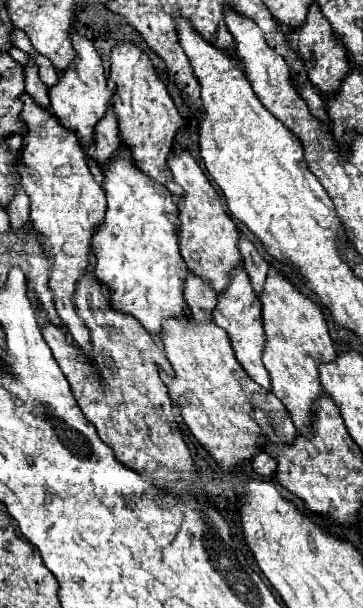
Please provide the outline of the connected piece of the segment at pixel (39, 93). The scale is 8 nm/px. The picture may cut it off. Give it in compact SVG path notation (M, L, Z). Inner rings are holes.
M30 59L28 65L24 67L24 75L26 75L26 93L34 99L36 105L44 107L46 111L50 111L50 99L48 99L48 89L46 85L40 81L38 77L38 67L36 63Z

